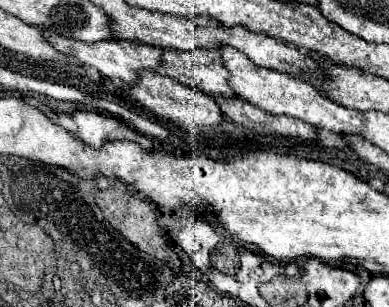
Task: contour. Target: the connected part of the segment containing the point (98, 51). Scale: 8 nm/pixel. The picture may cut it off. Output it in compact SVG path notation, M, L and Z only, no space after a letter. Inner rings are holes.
M41 28L41 32L45 34L45 40L49 40L49 44L57 52L61 52L65 56L73 56L79 60L81 66L97 68L103 76L121 78L127 84L135 84L139 70L157 70L161 64L161 48L139 44L137 40L101 40L101 42L87 44L87 42L79 42L79 40L55 34L53 30L47 30L47 28Z

